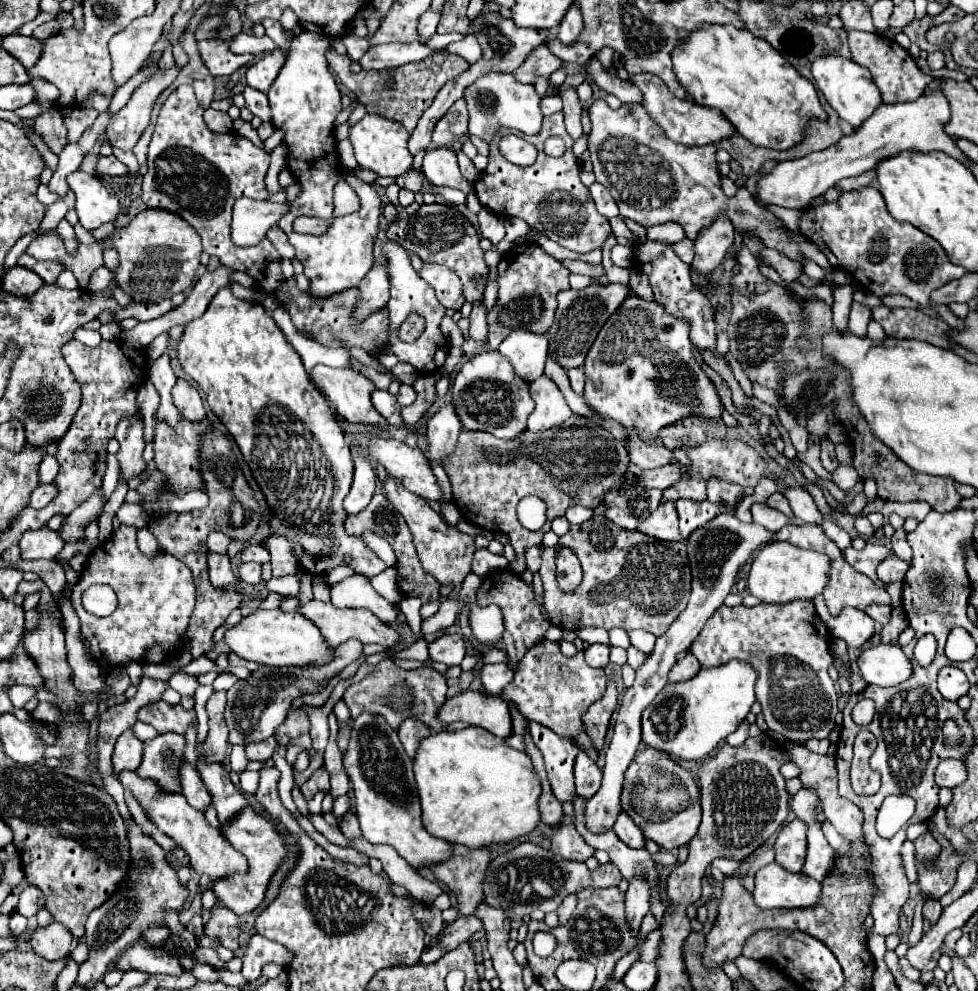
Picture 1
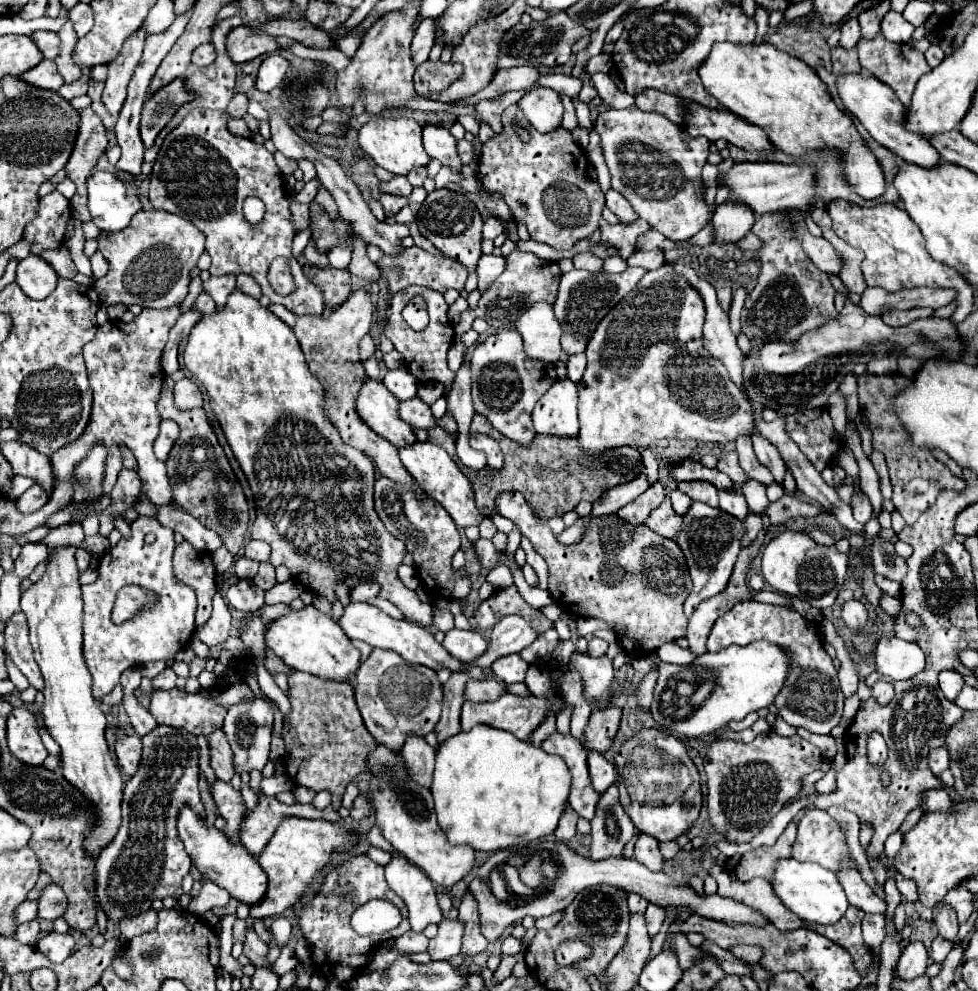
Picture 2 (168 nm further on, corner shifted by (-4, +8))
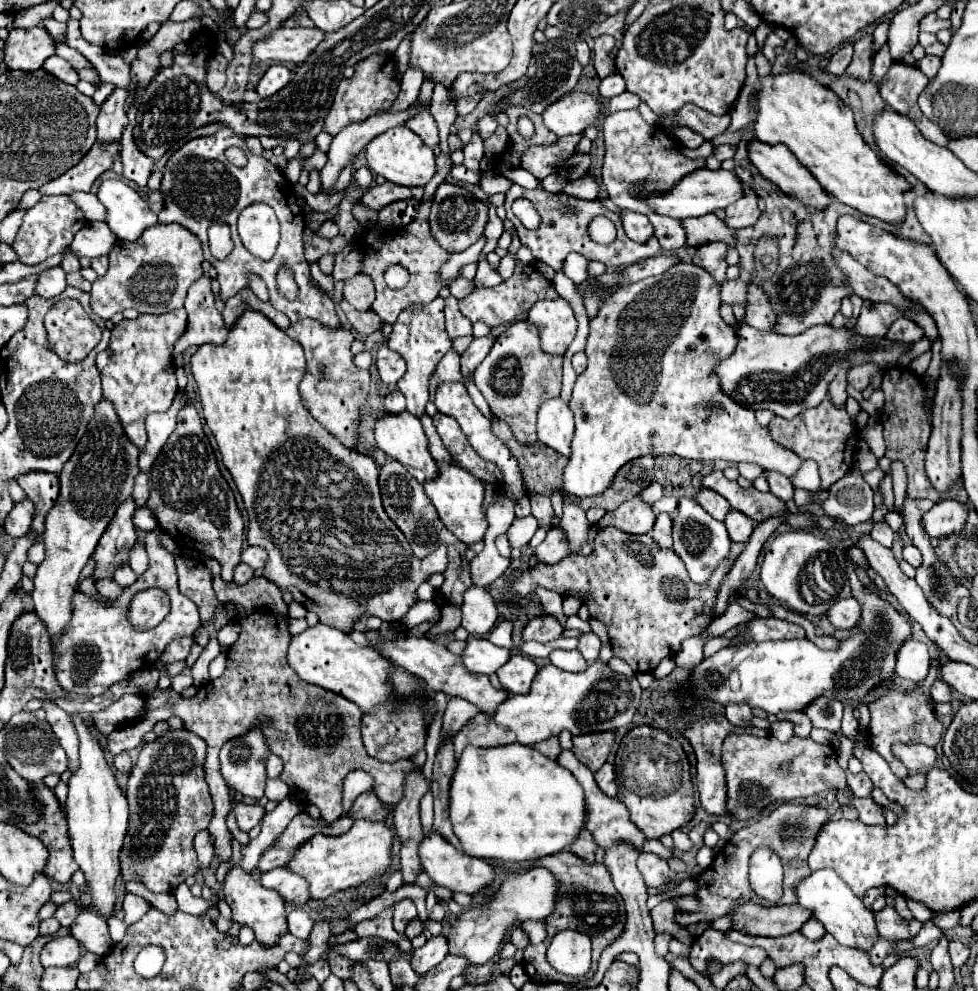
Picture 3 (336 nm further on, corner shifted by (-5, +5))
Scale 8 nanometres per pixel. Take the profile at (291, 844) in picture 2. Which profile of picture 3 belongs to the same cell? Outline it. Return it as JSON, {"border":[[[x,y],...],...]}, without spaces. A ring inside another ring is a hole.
{"border":[[[356,820],[344,836],[316,834],[296,850],[296,858],[286,868],[308,880],[314,900],[324,900],[336,892],[382,878],[392,868],[392,840],[394,832],[386,822]]]}

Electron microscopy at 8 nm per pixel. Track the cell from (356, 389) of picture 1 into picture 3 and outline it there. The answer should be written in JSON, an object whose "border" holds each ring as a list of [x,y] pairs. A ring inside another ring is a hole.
{"border":[[[402,412],[398,416],[388,414],[376,420],[376,446],[388,456],[392,456],[394,460],[398,460],[420,484],[422,480],[434,480],[438,476],[438,464],[436,460],[432,460],[428,452],[428,438],[422,430],[422,424],[410,412]]]}

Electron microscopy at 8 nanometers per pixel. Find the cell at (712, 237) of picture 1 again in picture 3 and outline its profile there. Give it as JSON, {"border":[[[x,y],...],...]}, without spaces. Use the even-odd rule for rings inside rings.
{"border":[[[744,184],[744,196],[742,200],[730,204],[726,208],[726,220],[732,230],[748,228],[756,224],[756,190],[750,184]]]}

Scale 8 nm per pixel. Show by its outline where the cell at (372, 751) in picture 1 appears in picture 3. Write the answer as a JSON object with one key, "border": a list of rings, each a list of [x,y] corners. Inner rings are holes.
{"border":[[[430,832],[430,836],[426,836],[420,844],[420,860],[422,860],[422,868],[424,872],[438,884],[444,886],[452,892],[466,892],[466,894],[484,894],[492,882],[494,882],[494,870],[490,864],[486,864],[480,858],[472,858],[468,854],[462,854],[460,850],[456,850],[452,844],[448,844],[440,834]]]}

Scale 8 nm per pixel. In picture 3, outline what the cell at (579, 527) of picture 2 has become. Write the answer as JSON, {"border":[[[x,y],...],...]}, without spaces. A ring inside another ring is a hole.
{"border":[[[552,528],[546,540],[534,548],[534,558],[542,564],[556,564],[564,556],[568,556],[568,544],[564,542],[560,528]]]}

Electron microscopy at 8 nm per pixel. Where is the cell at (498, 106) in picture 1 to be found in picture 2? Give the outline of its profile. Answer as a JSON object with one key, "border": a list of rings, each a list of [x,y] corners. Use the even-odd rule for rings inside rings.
{"border":[[[533,87],[529,89],[517,105],[523,115],[539,133],[549,133],[561,125],[563,119],[563,103],[559,95],[549,87]]]}

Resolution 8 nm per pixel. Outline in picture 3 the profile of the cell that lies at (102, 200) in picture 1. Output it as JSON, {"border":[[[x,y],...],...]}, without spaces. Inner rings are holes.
{"border":[[[104,180],[98,188],[98,200],[108,210],[106,224],[120,240],[136,242],[146,228],[158,224],[148,202],[122,180]]]}

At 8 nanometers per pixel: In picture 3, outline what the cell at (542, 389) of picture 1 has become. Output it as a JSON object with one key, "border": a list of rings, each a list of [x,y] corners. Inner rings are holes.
{"border":[[[562,398],[546,400],[538,412],[538,440],[562,456],[570,456],[574,436],[574,416]]]}

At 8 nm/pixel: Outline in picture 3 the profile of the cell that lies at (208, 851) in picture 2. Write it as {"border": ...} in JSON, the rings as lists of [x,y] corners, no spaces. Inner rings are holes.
{"border":[[[232,868],[226,874],[224,880],[224,898],[228,902],[228,906],[232,908],[232,920],[238,922],[240,926],[250,926],[256,934],[258,944],[264,946],[276,946],[280,936],[284,936],[288,932],[288,924],[286,924],[286,904],[282,900],[282,896],[274,890],[266,890],[260,882],[256,882],[254,876],[246,874],[240,868]]]}

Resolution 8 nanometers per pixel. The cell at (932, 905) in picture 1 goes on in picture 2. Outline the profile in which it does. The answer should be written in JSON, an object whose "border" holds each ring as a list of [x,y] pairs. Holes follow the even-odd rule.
{"border":[[[947,903],[935,905],[933,907],[933,923],[939,929],[939,935],[953,941],[955,945],[959,943],[959,937],[957,937],[959,925],[957,925],[957,917],[955,917],[955,911],[951,909],[951,905],[947,905]]]}

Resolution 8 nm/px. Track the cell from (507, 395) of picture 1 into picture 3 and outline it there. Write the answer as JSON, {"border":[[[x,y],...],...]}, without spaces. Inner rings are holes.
{"border":[[[518,320],[496,338],[490,354],[474,370],[474,384],[484,394],[492,414],[510,426],[518,442],[536,442],[536,414],[540,404],[560,396],[562,360],[562,356],[552,356],[540,348],[540,334],[532,322]]]}

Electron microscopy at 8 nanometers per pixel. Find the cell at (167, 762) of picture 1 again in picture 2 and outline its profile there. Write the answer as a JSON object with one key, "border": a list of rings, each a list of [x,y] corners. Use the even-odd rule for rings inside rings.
{"border":[[[157,725],[151,733],[143,735],[143,759],[139,771],[127,781],[123,789],[123,819],[115,839],[97,857],[97,899],[105,915],[113,923],[121,923],[125,917],[135,917],[151,909],[159,893],[183,893],[181,881],[189,875],[191,857],[187,855],[179,835],[177,835],[177,815],[183,803],[189,803],[201,817],[205,817],[201,795],[197,789],[199,779],[199,749],[195,735],[185,729],[175,729],[169,725]]]}

